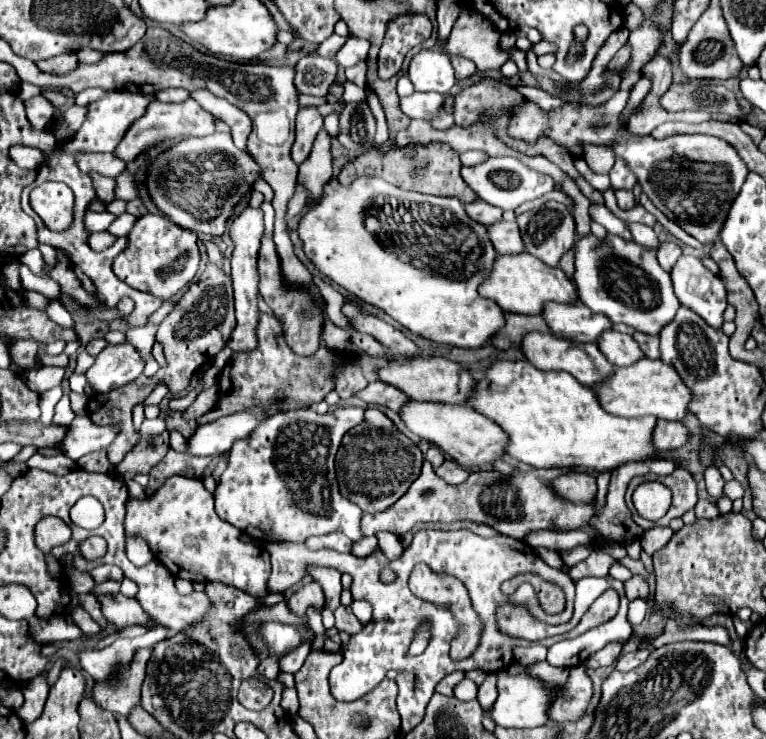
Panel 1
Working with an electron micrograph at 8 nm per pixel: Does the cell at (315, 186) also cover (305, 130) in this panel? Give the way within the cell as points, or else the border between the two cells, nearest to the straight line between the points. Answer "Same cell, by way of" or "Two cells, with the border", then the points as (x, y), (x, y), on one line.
Two cells, with the border (299, 165), (302, 162), (304, 162), (306, 158), (308, 158), (314, 140), (318, 135), (318, 132), (320, 132), (321, 129), (323, 129)

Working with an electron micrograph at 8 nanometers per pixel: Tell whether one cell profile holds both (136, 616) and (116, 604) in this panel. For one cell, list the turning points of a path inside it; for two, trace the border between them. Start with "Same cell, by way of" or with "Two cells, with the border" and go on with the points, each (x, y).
Same cell, by way of (127, 609)

